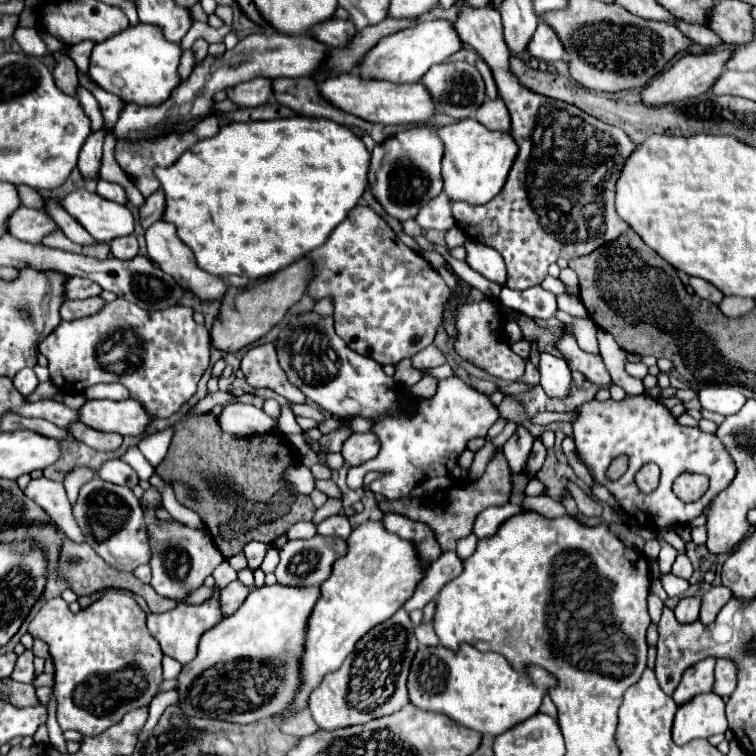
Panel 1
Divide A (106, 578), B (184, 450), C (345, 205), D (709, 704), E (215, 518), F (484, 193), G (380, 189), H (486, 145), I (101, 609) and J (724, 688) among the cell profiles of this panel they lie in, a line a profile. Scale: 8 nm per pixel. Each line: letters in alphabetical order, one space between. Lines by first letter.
A
B E
C
D
F H
G
I
J

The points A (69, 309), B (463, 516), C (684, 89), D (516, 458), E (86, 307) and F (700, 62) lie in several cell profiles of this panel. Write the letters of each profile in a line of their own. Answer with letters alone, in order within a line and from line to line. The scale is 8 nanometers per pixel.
A E
B
C F
D

